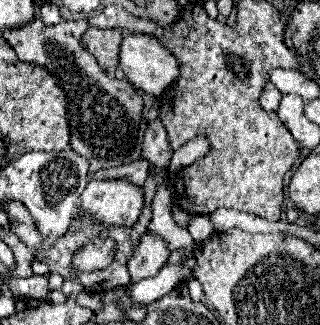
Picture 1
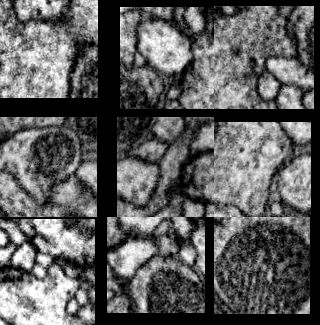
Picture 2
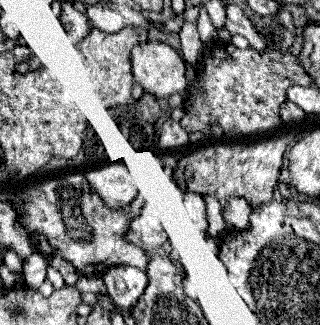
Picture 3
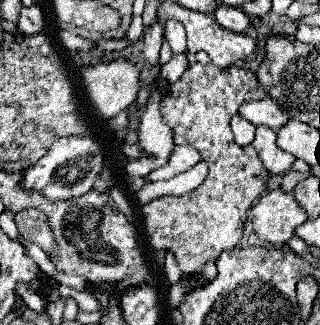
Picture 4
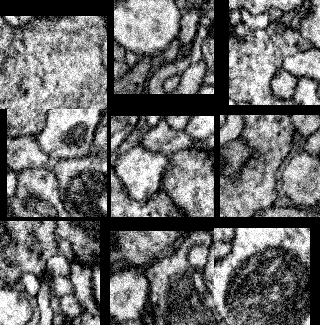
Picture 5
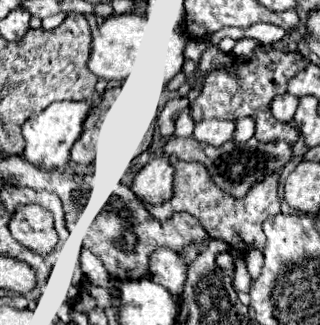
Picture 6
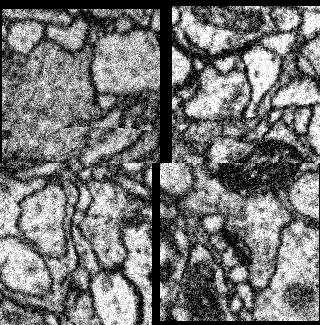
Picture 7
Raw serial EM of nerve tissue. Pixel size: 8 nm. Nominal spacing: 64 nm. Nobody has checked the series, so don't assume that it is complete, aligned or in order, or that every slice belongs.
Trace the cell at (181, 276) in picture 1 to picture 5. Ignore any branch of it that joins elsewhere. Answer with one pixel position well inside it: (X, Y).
(124, 292)

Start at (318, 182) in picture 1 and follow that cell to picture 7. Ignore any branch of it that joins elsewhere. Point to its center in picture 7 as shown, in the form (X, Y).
(314, 195)

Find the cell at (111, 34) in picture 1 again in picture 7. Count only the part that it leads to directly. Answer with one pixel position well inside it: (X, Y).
(15, 108)

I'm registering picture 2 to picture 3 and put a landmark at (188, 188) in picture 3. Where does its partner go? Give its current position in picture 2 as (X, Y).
(193, 197)

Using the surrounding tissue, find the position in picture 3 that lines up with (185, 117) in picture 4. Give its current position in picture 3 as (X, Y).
(233, 102)

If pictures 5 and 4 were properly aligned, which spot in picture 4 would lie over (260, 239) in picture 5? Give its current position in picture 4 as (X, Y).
(243, 275)

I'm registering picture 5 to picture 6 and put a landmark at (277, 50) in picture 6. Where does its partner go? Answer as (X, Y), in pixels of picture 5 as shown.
(281, 31)

